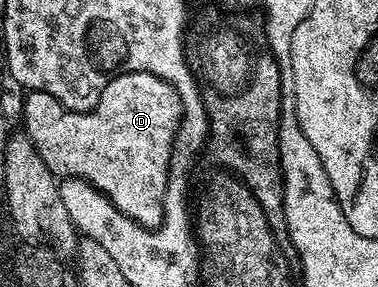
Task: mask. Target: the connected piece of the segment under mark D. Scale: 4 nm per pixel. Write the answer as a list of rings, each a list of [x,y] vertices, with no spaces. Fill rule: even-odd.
[[[122,72],[108,82],[108,85],[104,88],[103,96],[90,112],[74,112],[71,109],[67,109],[65,105],[62,105],[57,98],[48,92],[31,90],[26,95],[27,97],[23,100],[23,124],[27,127],[24,128],[25,134],[30,137],[37,154],[41,154],[41,162],[45,162],[45,166],[49,166],[49,170],[56,178],[82,178],[86,183],[94,184],[100,189],[107,190],[107,187],[115,180],[115,160],[119,160],[119,196],[117,195],[119,209],[131,220],[137,221],[143,228],[157,228],[162,224],[173,143],[175,143],[176,132],[180,129],[180,120],[183,119],[183,103],[174,86],[148,72]]]

